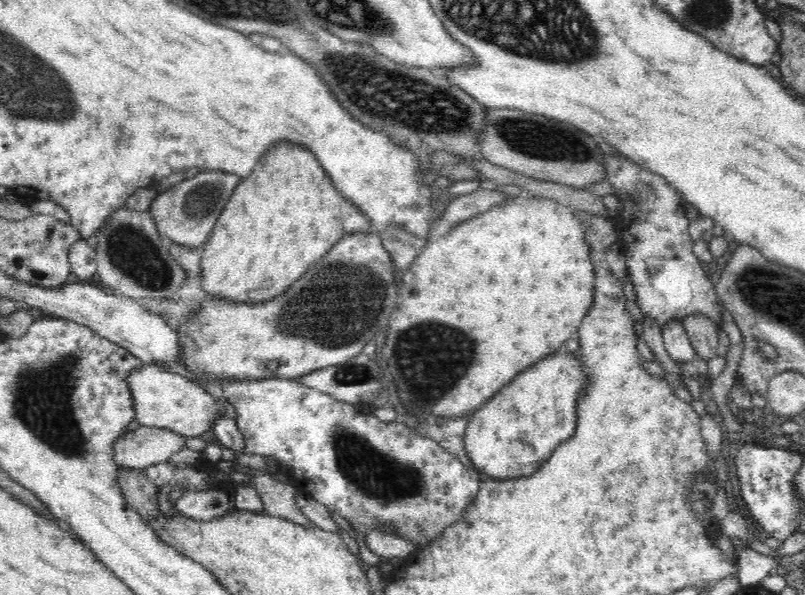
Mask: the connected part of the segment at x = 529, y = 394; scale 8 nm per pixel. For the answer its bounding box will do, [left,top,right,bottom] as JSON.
[463,352,588,480]

